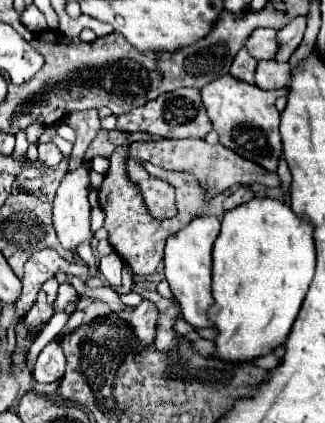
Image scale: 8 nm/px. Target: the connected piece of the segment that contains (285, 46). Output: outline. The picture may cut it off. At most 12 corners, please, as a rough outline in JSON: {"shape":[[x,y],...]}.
{"shape":[[306,16],[294,18],[278,30],[280,56],[288,62],[306,30]]}

